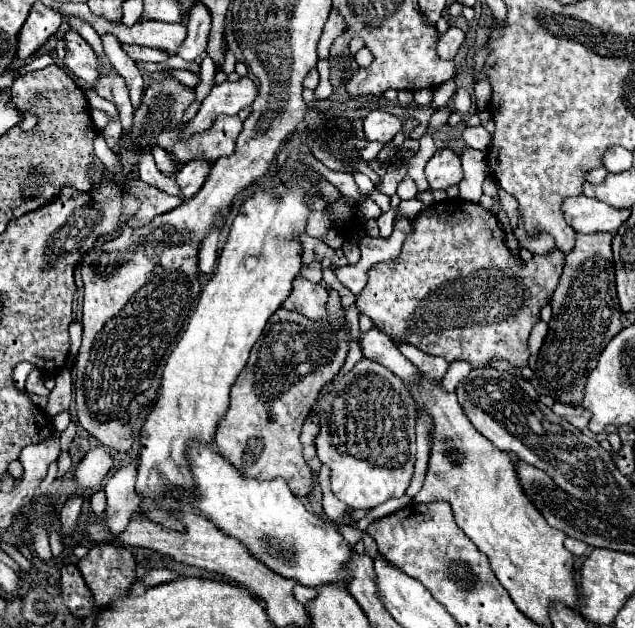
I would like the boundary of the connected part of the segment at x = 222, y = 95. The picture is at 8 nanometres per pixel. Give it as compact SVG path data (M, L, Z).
M243 77L235 83L225 81L221 85L215 85L209 97L203 101L195 119L185 125L185 137L189 137L189 133L207 131L217 115L237 115L243 107L251 105L255 97L257 87L249 77Z

